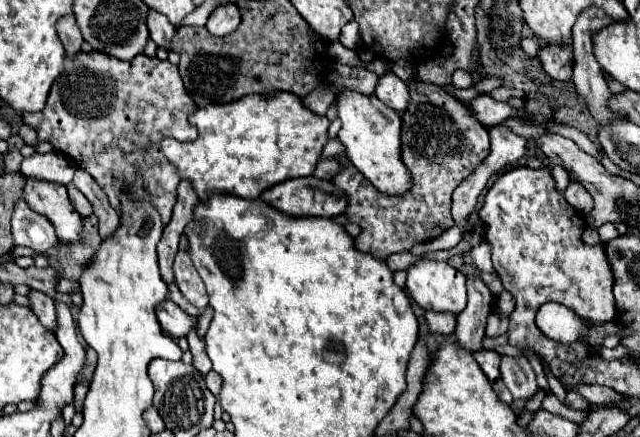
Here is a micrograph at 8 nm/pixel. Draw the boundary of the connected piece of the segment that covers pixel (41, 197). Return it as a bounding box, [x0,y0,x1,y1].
[25,178,83,244]

